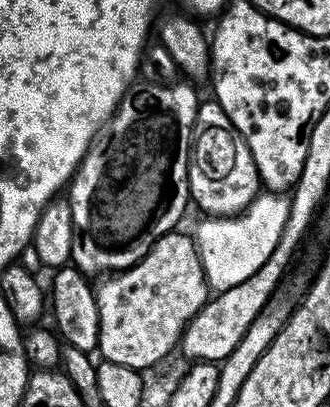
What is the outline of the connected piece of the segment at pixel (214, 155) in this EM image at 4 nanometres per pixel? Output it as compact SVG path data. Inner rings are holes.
M203 100L199 103L187 176L191 179L194 205L207 210L203 212L211 216L234 216L250 206L260 193L261 179L257 164L251 159L241 132L235 130L229 116L225 116L225 108L221 108L217 101Z

